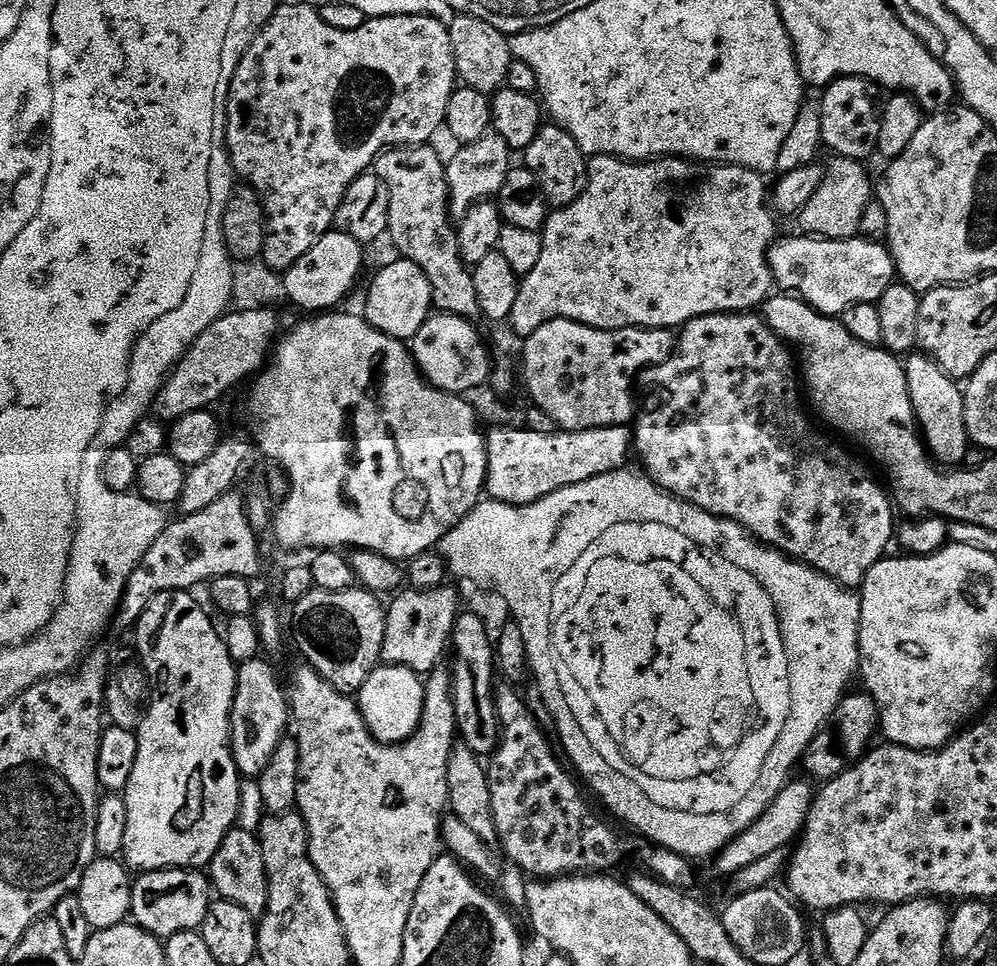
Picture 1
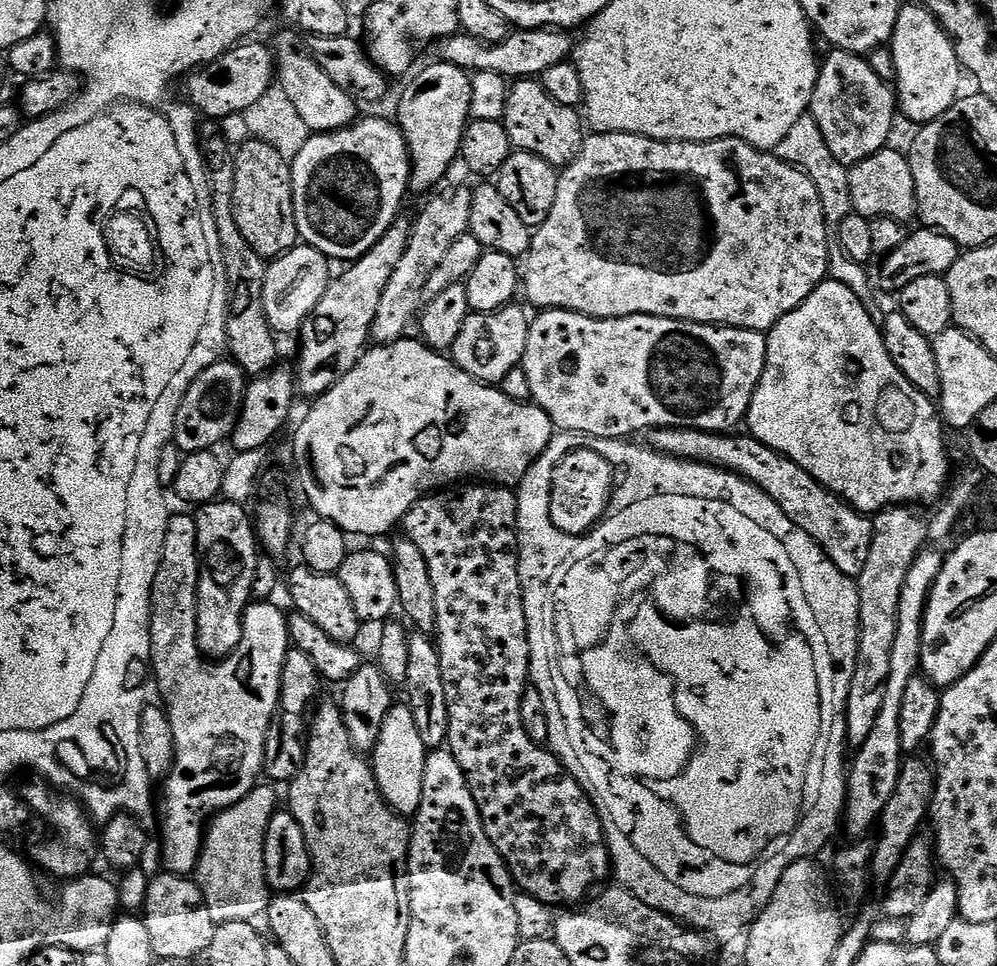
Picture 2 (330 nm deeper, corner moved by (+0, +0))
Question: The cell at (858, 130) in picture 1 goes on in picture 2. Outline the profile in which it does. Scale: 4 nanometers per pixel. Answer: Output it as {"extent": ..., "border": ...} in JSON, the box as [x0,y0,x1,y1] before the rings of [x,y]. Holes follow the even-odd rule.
{"extent":[810,50,898,166],"border":[[[839,50],[829,53],[820,64],[810,115],[822,130],[822,137],[834,158],[851,166],[888,147],[891,124],[898,115],[898,101],[893,85],[880,78],[863,55]]]}

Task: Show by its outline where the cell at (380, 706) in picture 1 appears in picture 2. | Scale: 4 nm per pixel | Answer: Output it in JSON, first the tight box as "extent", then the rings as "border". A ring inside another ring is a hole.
{"extent":[370,706,429,818],"border":[[[393,706],[386,714],[382,734],[370,753],[370,763],[384,800],[392,811],[405,818],[411,817],[420,808],[428,753],[429,749],[422,742],[422,734],[418,734],[418,722],[414,722],[411,707]]]}

